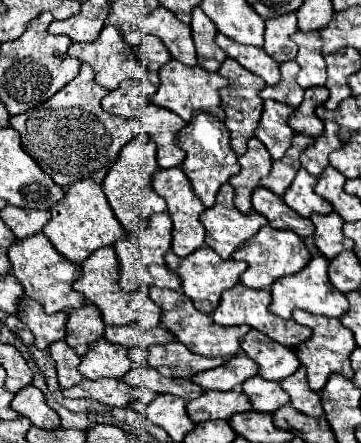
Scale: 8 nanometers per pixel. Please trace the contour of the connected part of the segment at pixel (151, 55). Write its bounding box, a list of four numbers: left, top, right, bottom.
[137,36,171,72]

